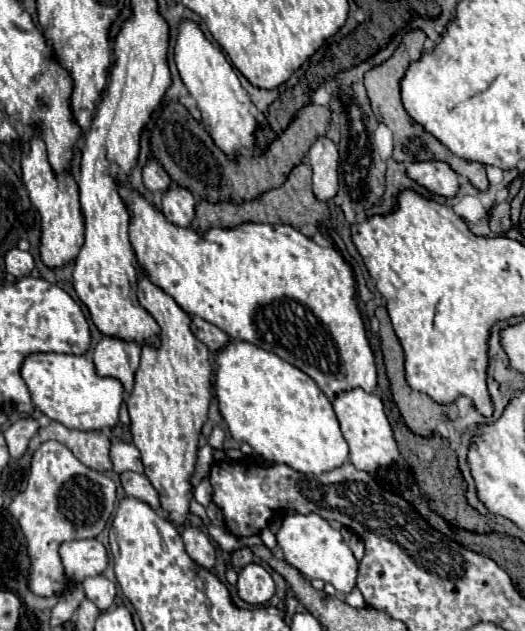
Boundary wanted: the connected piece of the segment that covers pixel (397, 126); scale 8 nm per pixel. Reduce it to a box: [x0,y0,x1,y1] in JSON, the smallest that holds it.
[365,30,489,190]

